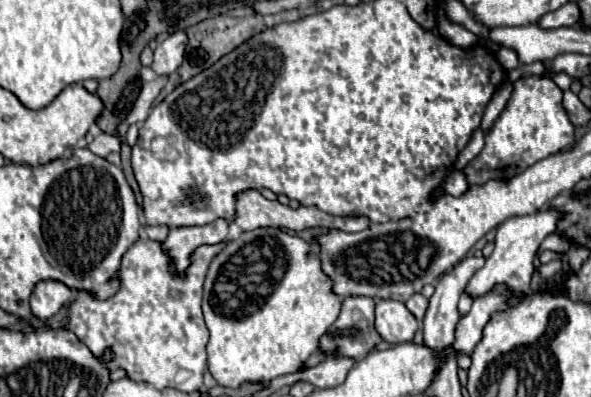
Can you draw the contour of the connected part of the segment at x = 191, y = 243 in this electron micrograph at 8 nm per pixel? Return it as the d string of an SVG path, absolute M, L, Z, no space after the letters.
M215 220L207 226L191 226L191 228L175 228L169 232L167 240L163 242L163 252L169 256L169 264L173 276L185 276L187 268L191 266L191 256L195 248L203 244L221 244L227 240L227 222Z

